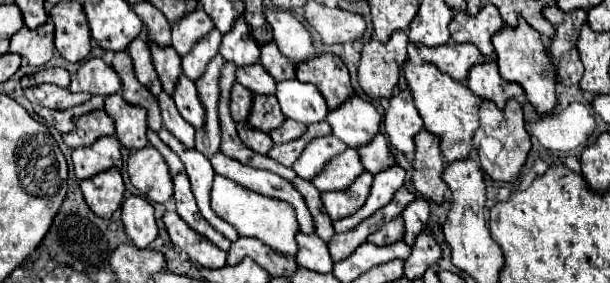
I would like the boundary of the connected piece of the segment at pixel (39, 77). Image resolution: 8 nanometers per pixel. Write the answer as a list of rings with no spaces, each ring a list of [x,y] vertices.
[[[51,67],[51,69],[39,69],[31,75],[25,75],[21,79],[21,87],[27,89],[27,87],[33,87],[33,85],[41,85],[41,83],[53,83],[53,85],[59,85],[59,87],[69,87],[69,73],[61,67]]]

